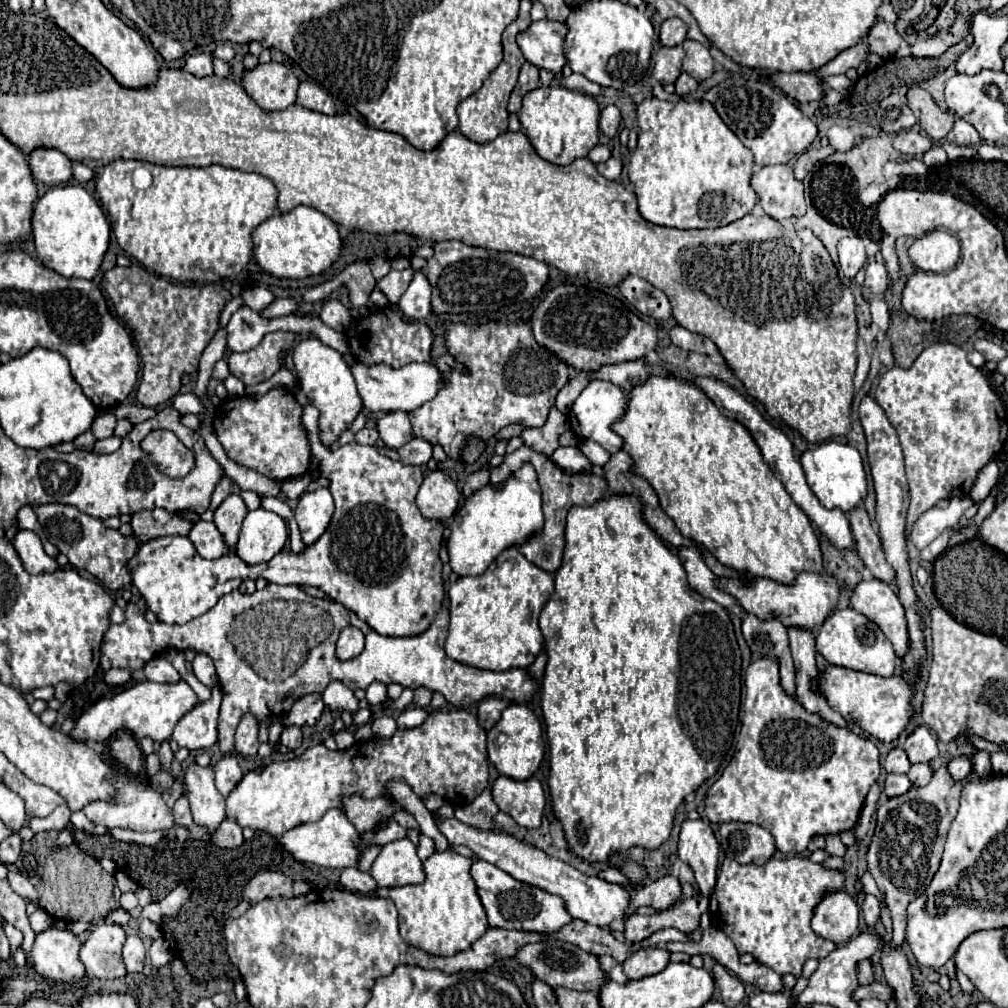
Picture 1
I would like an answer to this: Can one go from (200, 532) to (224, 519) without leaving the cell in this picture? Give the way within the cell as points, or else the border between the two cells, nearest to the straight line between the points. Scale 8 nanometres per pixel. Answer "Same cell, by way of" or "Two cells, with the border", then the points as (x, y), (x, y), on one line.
Two cells, with the border (213, 522), (217, 526), (219, 533), (221, 533), (221, 535), (223, 536), (223, 541), (225, 541), (225, 545), (227, 546), (229, 553)

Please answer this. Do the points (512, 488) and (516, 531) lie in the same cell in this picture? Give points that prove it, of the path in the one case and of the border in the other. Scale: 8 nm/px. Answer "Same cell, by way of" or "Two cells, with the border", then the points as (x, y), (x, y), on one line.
Same cell, by way of (506, 521)

